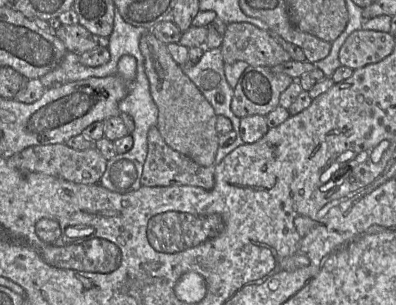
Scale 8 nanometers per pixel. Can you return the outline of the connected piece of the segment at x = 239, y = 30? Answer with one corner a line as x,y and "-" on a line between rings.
247,22
227,24
220,50
224,63
228,64
245,61
249,66
272,68
291,60
267,31

